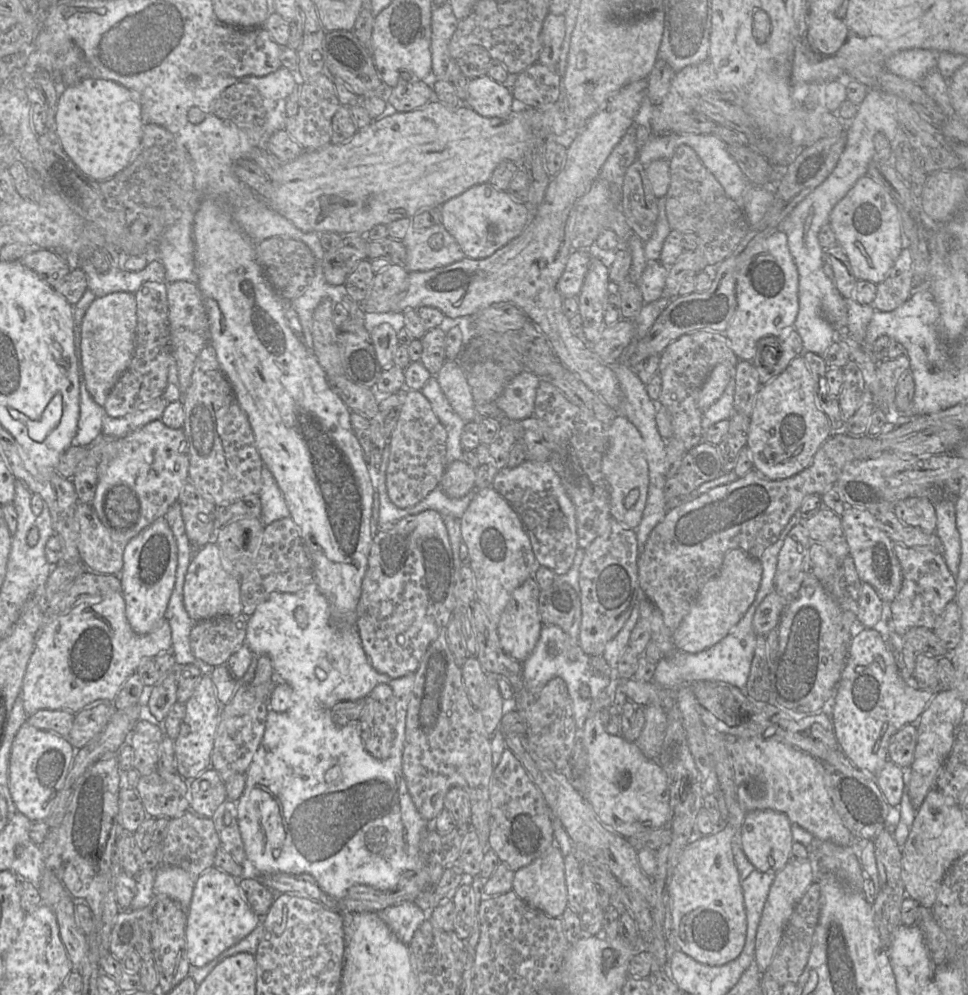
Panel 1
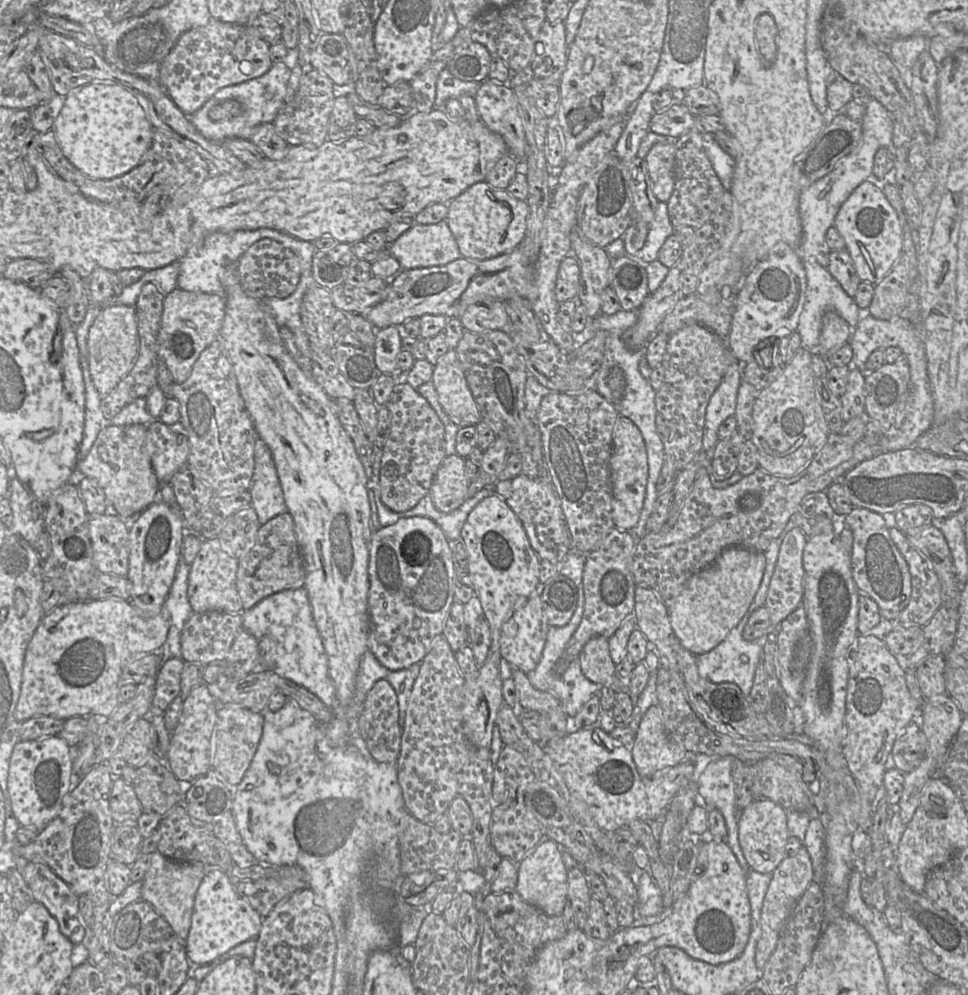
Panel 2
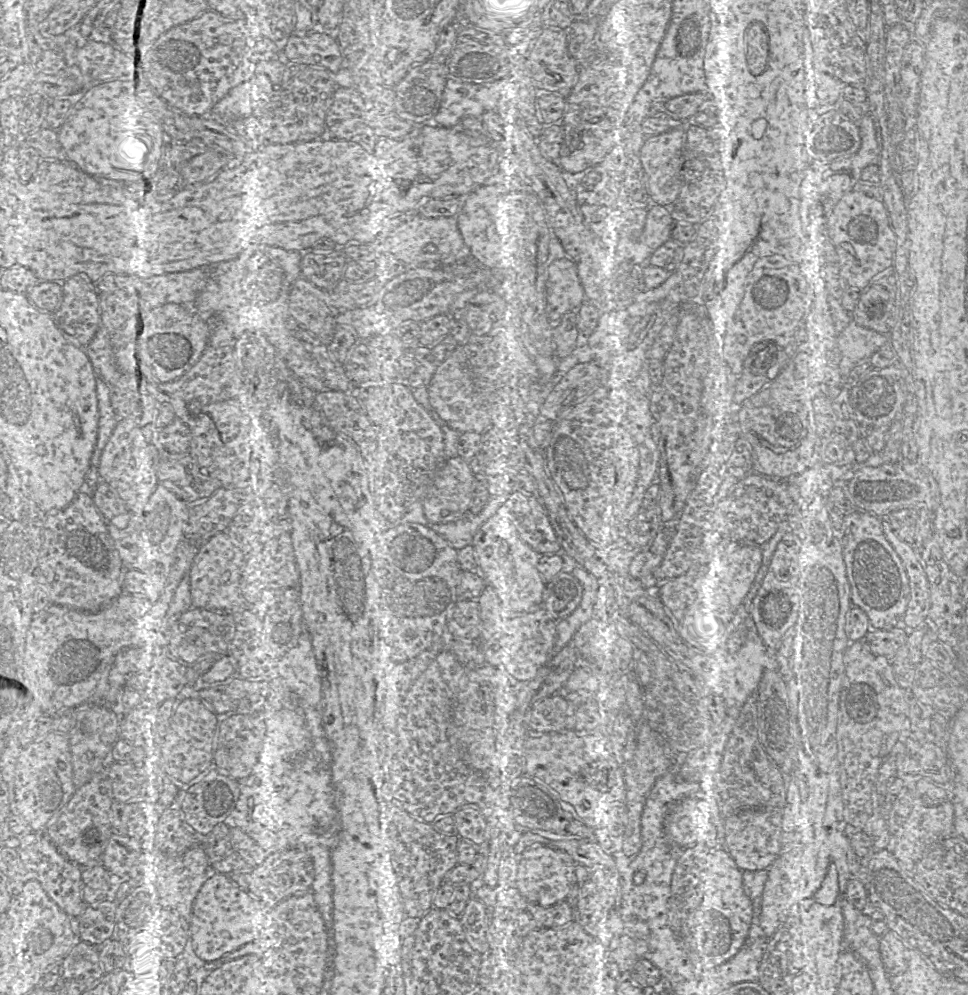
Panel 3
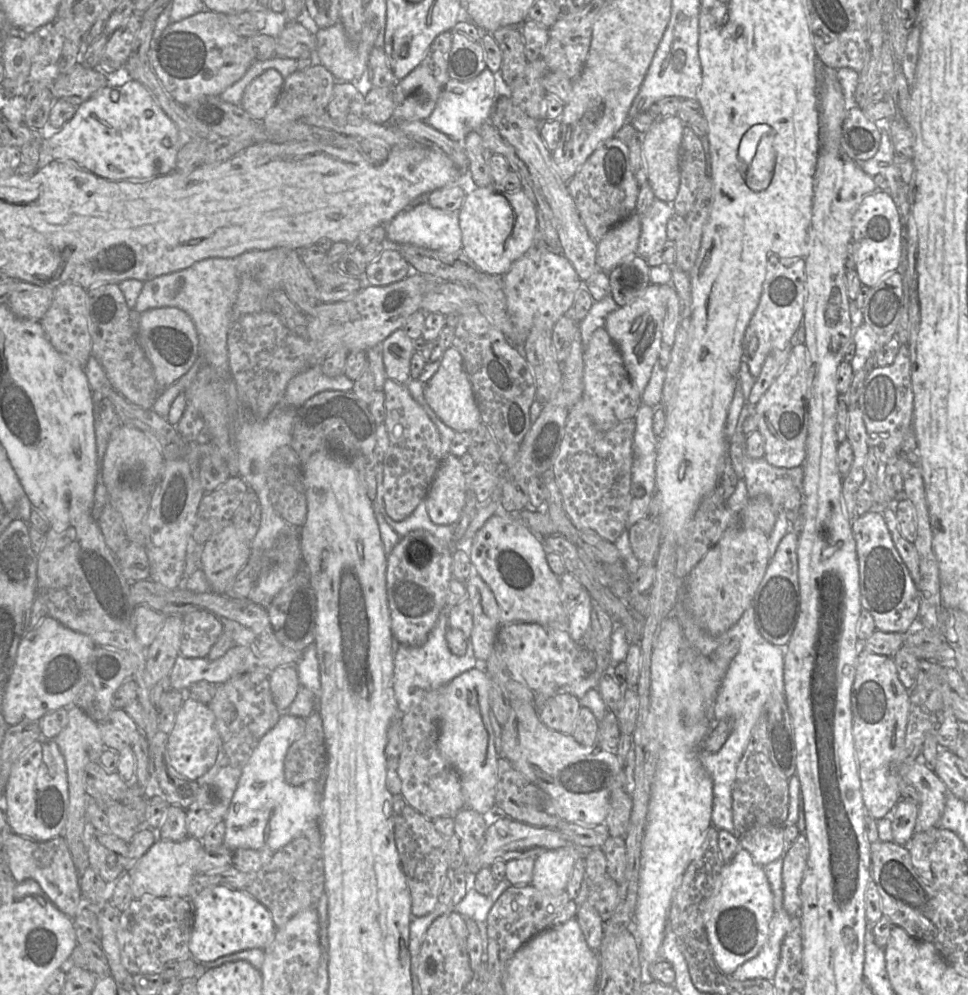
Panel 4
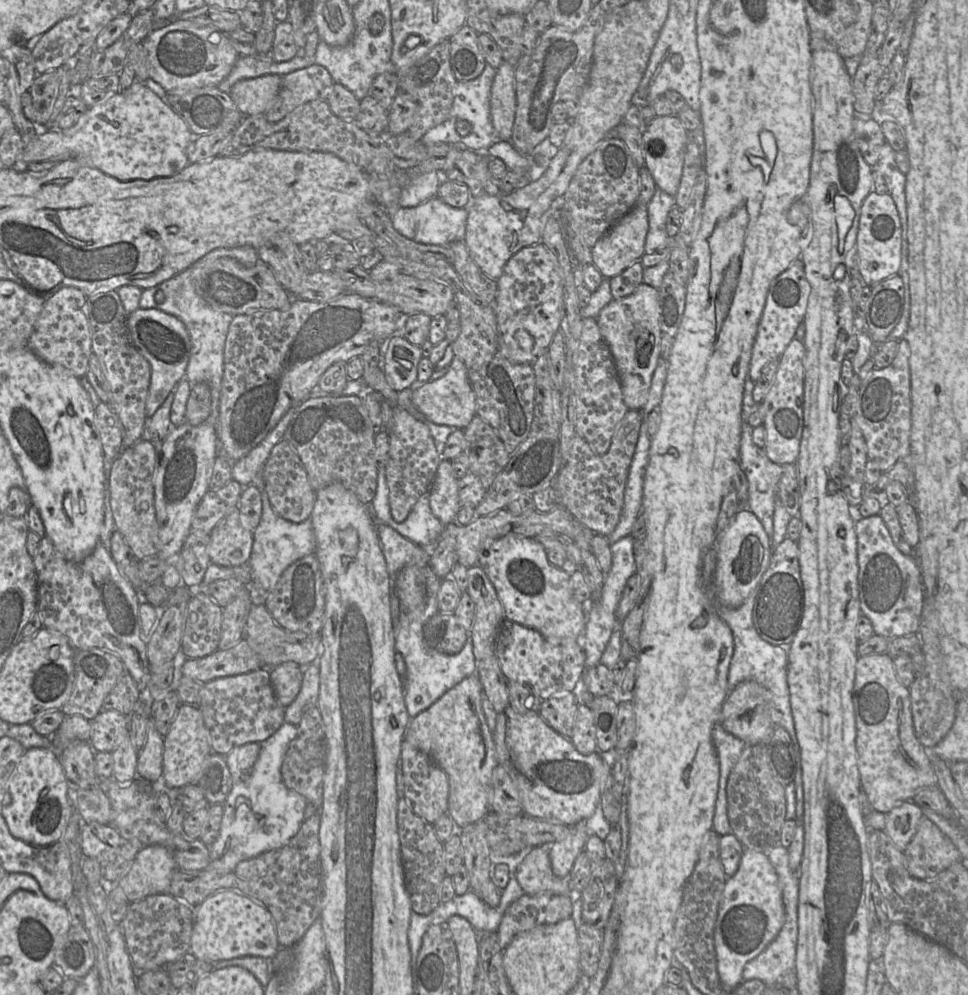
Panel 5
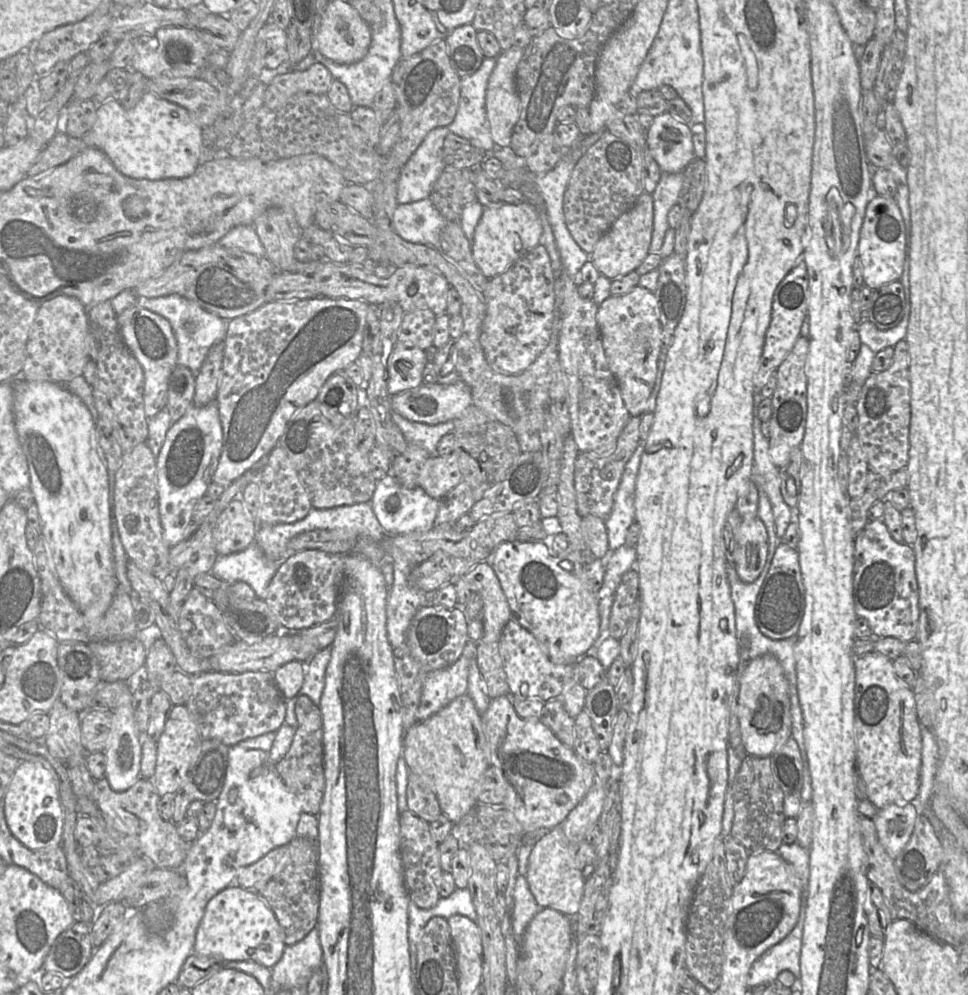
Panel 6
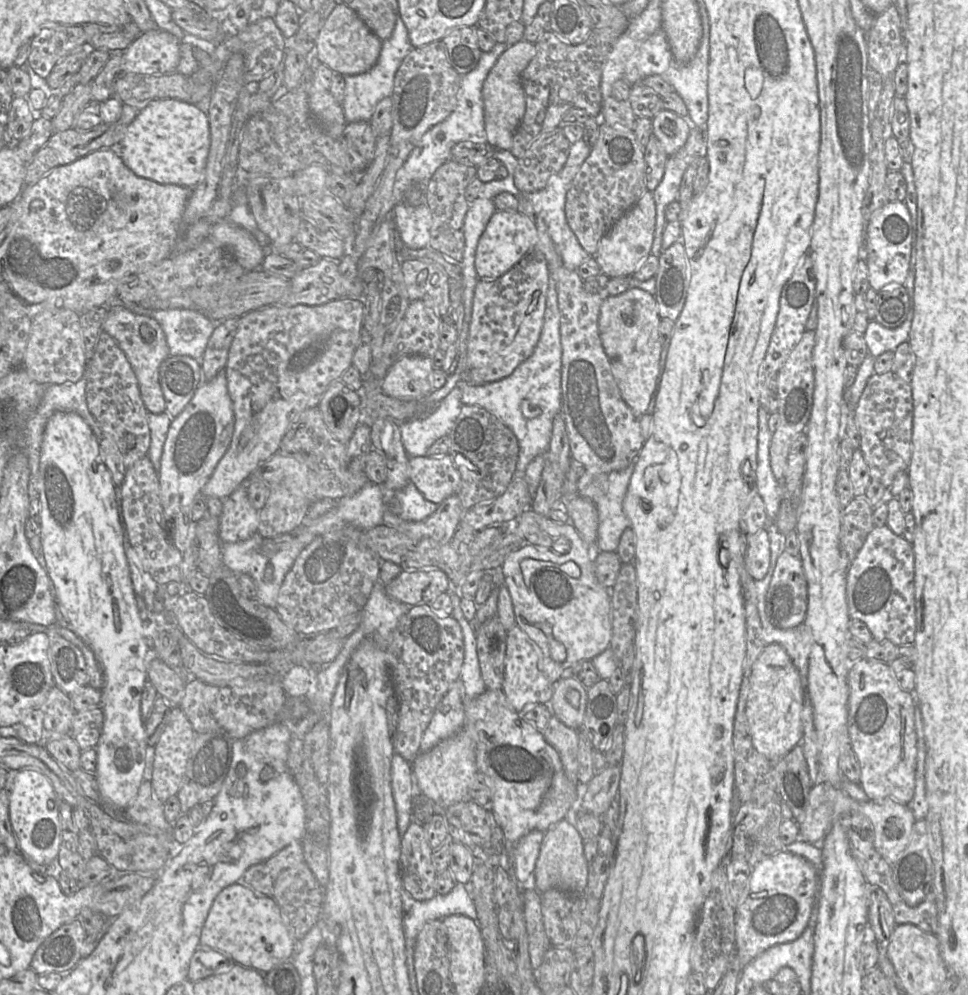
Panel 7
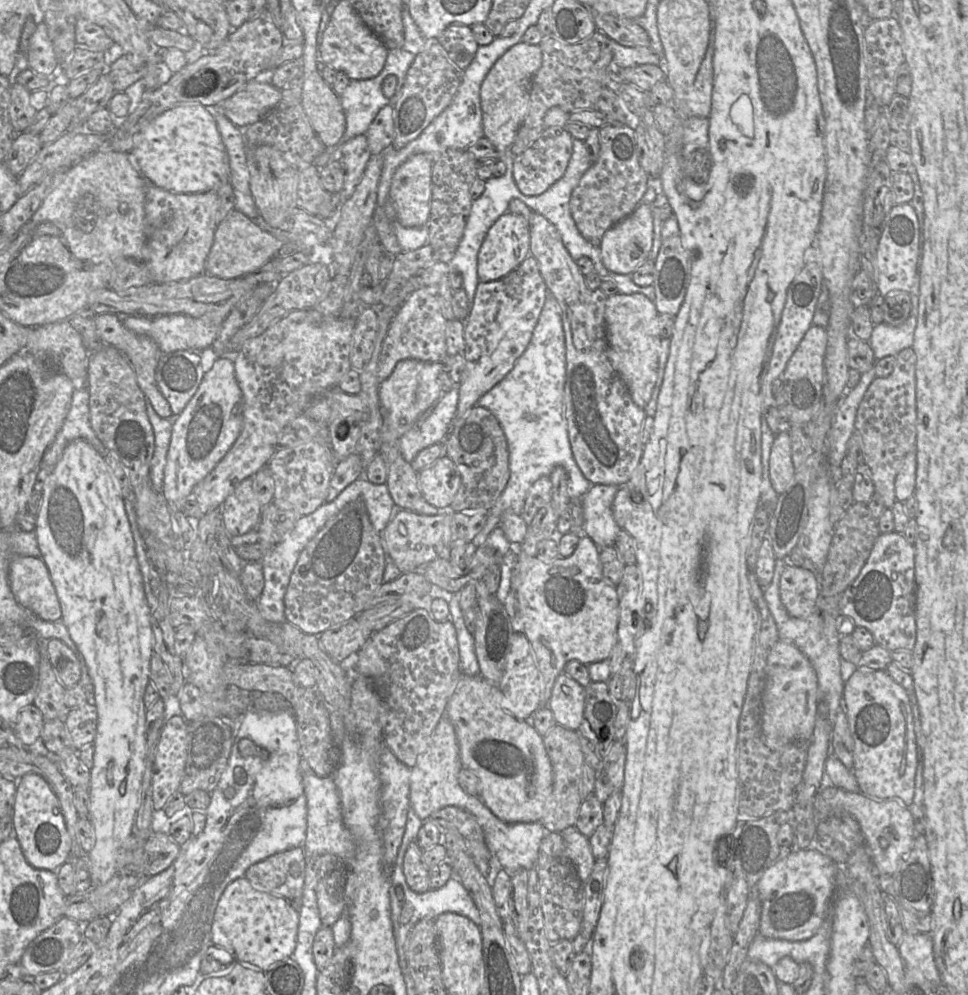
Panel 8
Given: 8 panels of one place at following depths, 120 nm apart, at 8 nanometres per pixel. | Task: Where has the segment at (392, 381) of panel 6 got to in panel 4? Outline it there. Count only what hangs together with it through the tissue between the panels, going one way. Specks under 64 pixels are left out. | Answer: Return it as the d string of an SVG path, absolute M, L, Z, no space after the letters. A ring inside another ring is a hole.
M397 329L381 343L386 376L401 384L410 380L410 363L416 352L403 329Z

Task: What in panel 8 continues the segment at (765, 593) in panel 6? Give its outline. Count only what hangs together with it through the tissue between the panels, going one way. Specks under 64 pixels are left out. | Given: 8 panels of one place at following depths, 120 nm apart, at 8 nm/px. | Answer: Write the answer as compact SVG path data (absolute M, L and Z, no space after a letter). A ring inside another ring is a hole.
M786 564L780 577L779 594L791 617L808 617L817 610L818 576L803 567Z

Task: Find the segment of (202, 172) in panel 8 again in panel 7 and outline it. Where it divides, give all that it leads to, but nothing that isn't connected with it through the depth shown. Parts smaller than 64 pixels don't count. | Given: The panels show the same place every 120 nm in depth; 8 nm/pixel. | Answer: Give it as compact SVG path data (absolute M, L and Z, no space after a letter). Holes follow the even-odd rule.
M177 99L153 100L137 113L119 146L123 162L138 177L193 189L201 182L207 164L209 118L203 106Z

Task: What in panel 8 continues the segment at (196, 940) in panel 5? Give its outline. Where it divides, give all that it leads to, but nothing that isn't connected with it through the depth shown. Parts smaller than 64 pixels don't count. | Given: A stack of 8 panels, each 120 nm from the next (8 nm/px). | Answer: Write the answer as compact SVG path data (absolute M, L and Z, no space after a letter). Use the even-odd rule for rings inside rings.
M243 876L232 881L221 895L214 914L211 941L223 947L238 962L248 962L266 972L272 964L291 957L297 944L299 912L286 899L272 894L256 891Z

